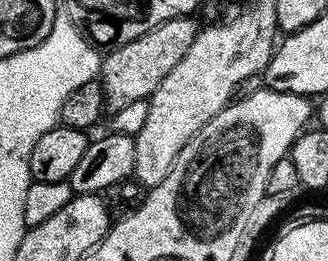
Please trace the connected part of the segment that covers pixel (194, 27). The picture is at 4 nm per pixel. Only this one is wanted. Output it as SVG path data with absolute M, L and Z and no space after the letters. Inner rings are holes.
M178 16L174 20L166 20L158 24L150 32L130 40L130 44L109 49L103 55L100 64L98 81L104 89L104 105L109 111L115 112L126 108L126 104L134 104L134 100L147 100L153 92L166 80L174 66L194 44L195 36L202 29L201 23L192 16Z

